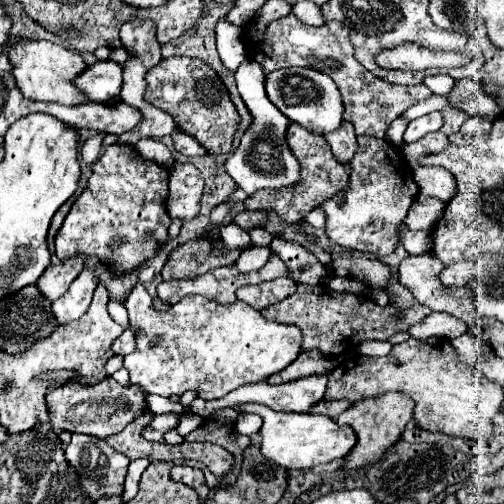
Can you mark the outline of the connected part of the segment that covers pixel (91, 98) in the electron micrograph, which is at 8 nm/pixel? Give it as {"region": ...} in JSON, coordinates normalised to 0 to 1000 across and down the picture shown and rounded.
{"region":[[[222,119],[196,121],[151,151],[147,171],[175,194],[175,202],[234,202],[242,175],[242,131]]]}

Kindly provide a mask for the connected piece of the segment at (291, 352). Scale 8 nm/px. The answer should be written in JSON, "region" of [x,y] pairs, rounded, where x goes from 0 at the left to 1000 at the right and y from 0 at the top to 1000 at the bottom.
{"region":[[[270,567],[246,607],[262,655],[270,655],[270,694],[246,706],[258,762],[325,790],[389,774],[401,794],[433,794],[484,762],[524,758],[595,702],[595,655],[587,647],[532,639],[476,595],[444,607],[405,587],[369,587],[321,619],[306,611],[294,579]]]}

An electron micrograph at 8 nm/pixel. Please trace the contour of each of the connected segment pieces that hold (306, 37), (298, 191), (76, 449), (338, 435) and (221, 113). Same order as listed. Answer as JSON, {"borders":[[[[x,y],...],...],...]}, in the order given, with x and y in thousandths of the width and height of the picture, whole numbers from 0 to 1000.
{"borders":[[[[587,32],[556,36],[540,44],[536,56],[524,63],[516,91],[528,111],[508,111],[508,119],[516,131],[524,131],[528,143],[540,143],[552,135],[607,131],[607,135],[623,135],[651,147],[667,163],[679,187],[683,234],[698,242],[710,270],[722,266],[722,270],[762,274],[778,238],[786,238],[806,214],[857,190],[857,183],[841,167],[825,167],[825,171],[774,167],[758,155],[746,155],[738,143],[730,143],[702,115],[690,56],[687,48],[675,48],[675,44],[647,44],[643,52],[627,56],[627,52],[611,52],[595,44]]],[[[579,242],[571,250],[567,282],[571,282],[579,306],[587,310],[587,317],[595,321],[595,357],[567,373],[516,377],[516,381],[508,381],[508,389],[496,389],[484,405],[492,417],[544,417],[548,425],[563,425],[563,437],[575,444],[575,440],[603,437],[603,429],[615,417],[623,417],[639,401],[655,397],[667,381],[675,381],[683,373],[683,365],[690,365],[694,329],[671,325],[667,313],[659,310],[659,298],[651,294],[651,282],[639,270],[627,270],[627,266],[611,262],[607,254],[595,254],[595,246]]],[[[143,861],[143,873],[131,889],[131,913],[139,929],[147,929],[151,940],[159,944],[163,980],[171,980],[175,992],[190,996],[194,988],[206,988],[206,984],[222,988],[222,984],[242,980],[242,964],[246,964],[258,913],[246,901],[226,897],[214,881],[206,881],[206,873],[190,865],[175,865],[175,861]]],[[[484,802],[488,817],[508,817],[520,825],[524,841],[516,849],[516,897],[548,917],[552,925],[567,933],[611,933],[631,921],[651,921],[659,913],[683,909],[702,877],[706,861],[698,861],[698,849],[675,849],[659,833],[647,833],[647,825],[631,821],[579,821],[579,817],[544,817],[520,802]]],[[[345,111],[298,135],[290,147],[290,163],[298,175],[290,198],[302,202],[310,214],[333,222],[345,234],[349,250],[361,262],[385,270],[397,290],[409,294],[409,302],[452,306],[460,298],[460,278],[476,246],[476,226],[460,206],[448,171],[409,123],[393,115]]]]}

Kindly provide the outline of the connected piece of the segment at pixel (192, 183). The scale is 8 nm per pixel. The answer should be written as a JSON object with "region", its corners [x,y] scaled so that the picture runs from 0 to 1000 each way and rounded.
{"region":[[[385,325],[337,329],[333,425],[341,437],[381,437],[397,421],[405,357]]]}

